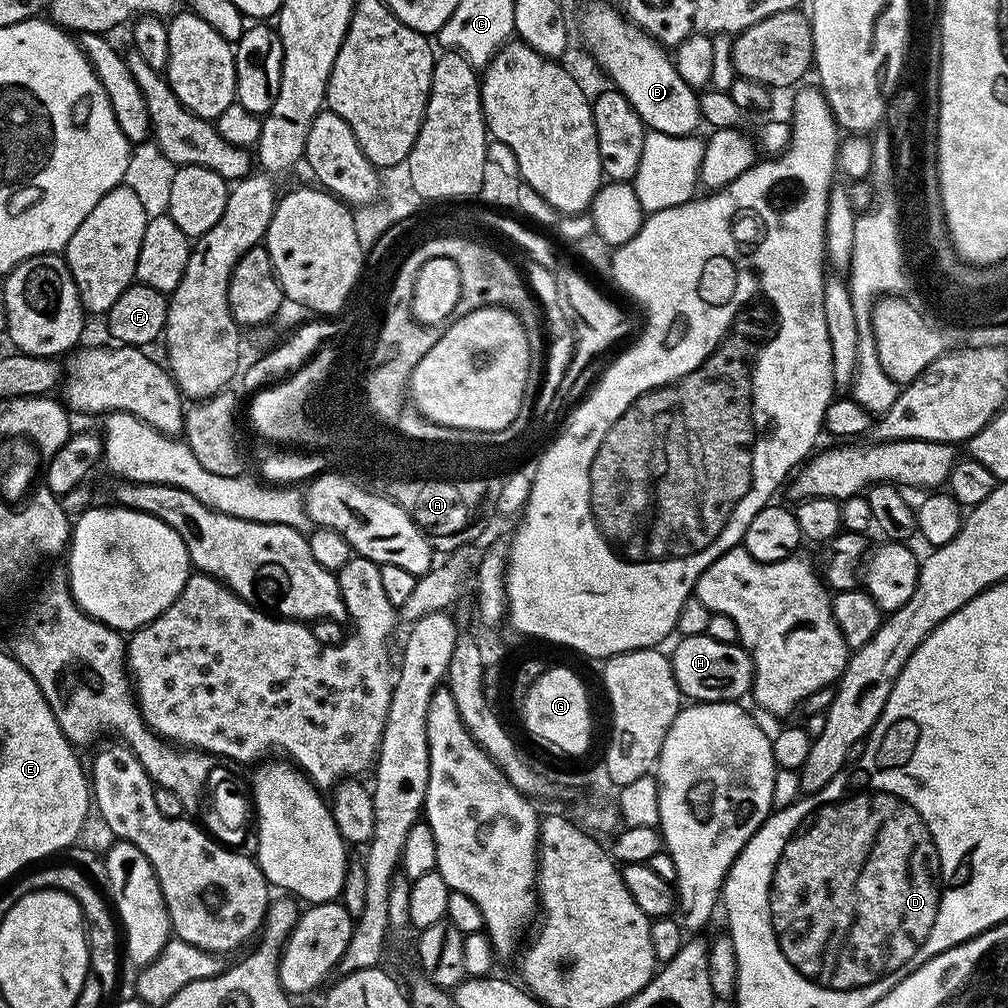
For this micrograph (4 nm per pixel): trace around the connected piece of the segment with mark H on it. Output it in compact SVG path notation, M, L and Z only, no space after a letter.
M707 634L681 636L675 642L676 649L670 652L670 659L681 697L701 704L727 704L751 693L752 656L739 643L718 642Z

